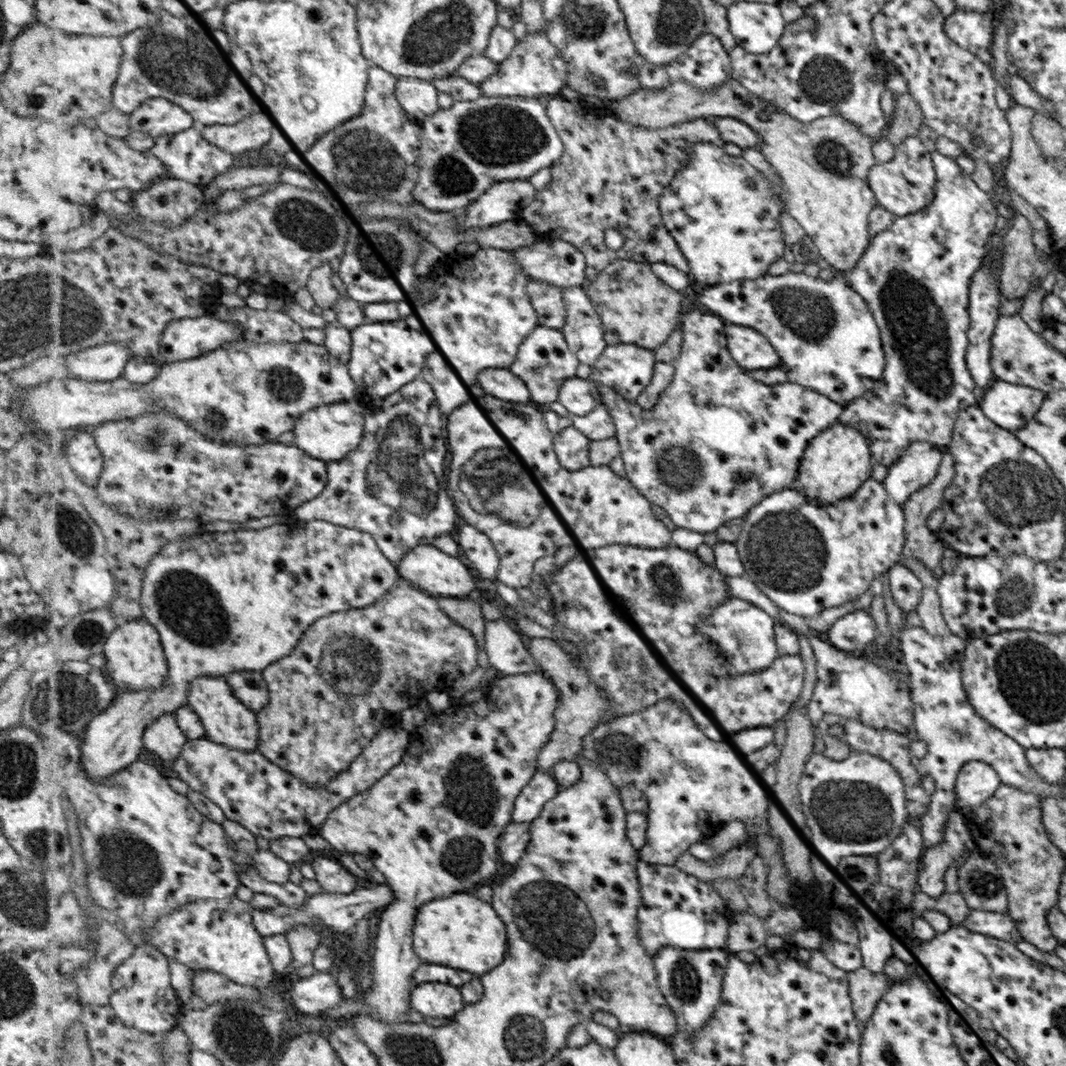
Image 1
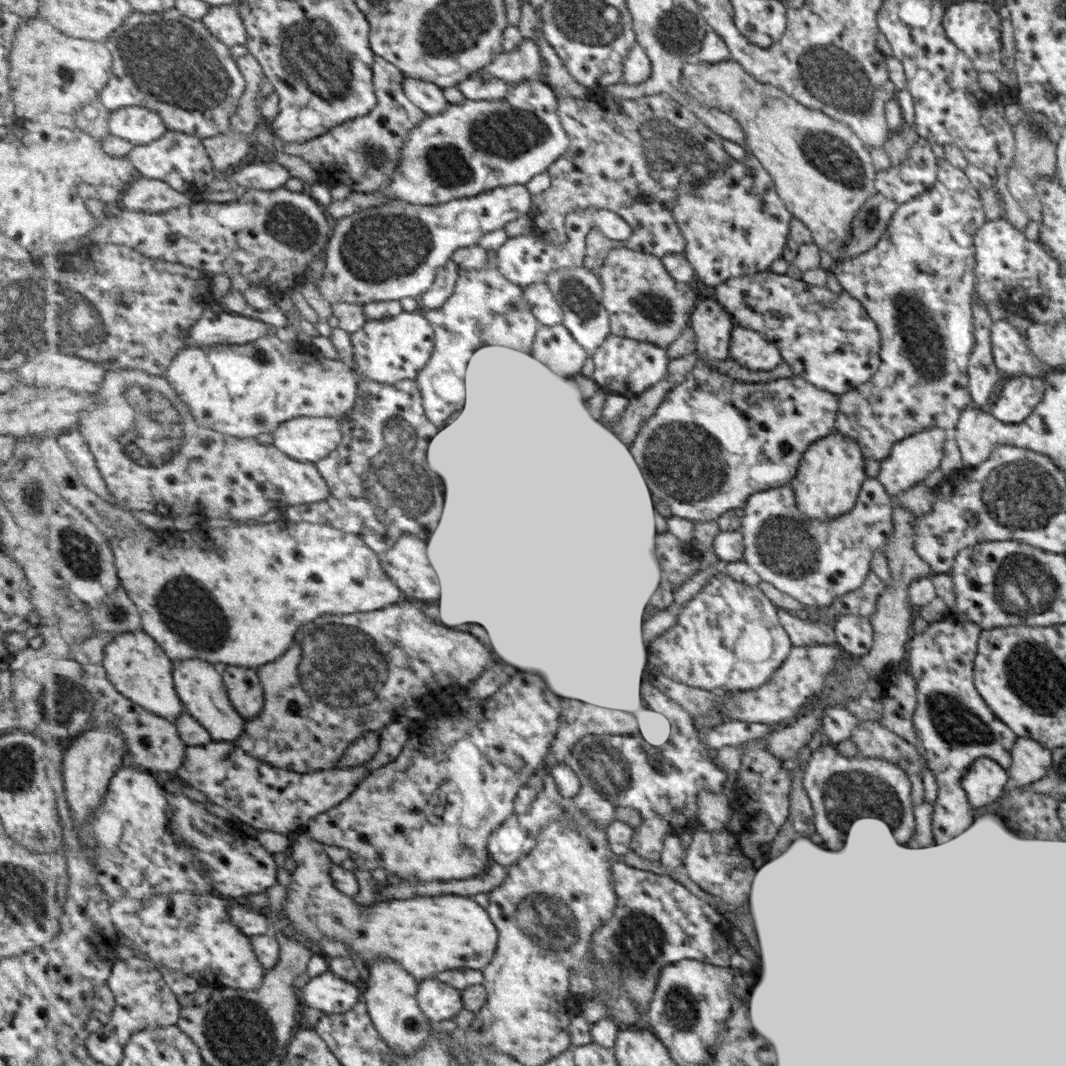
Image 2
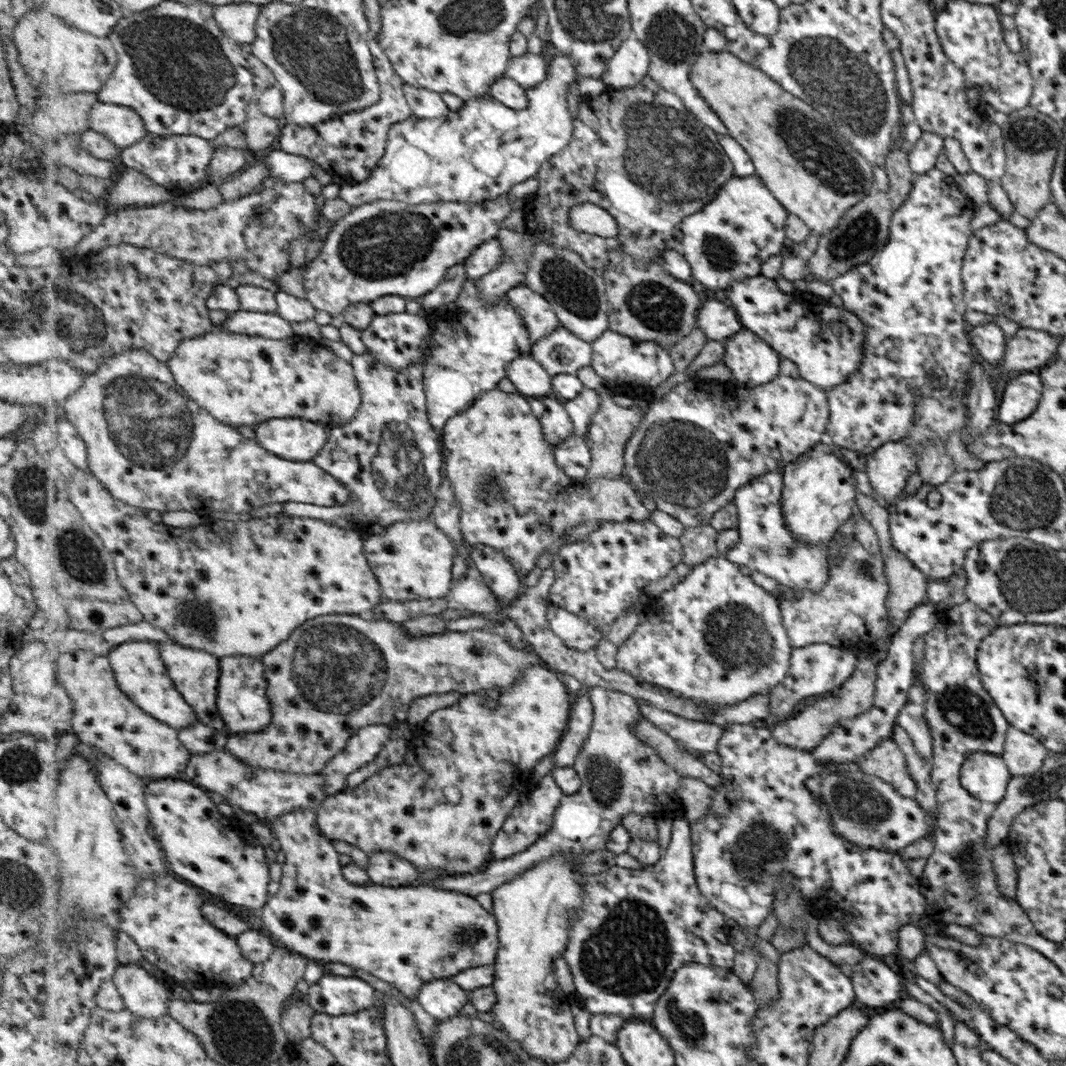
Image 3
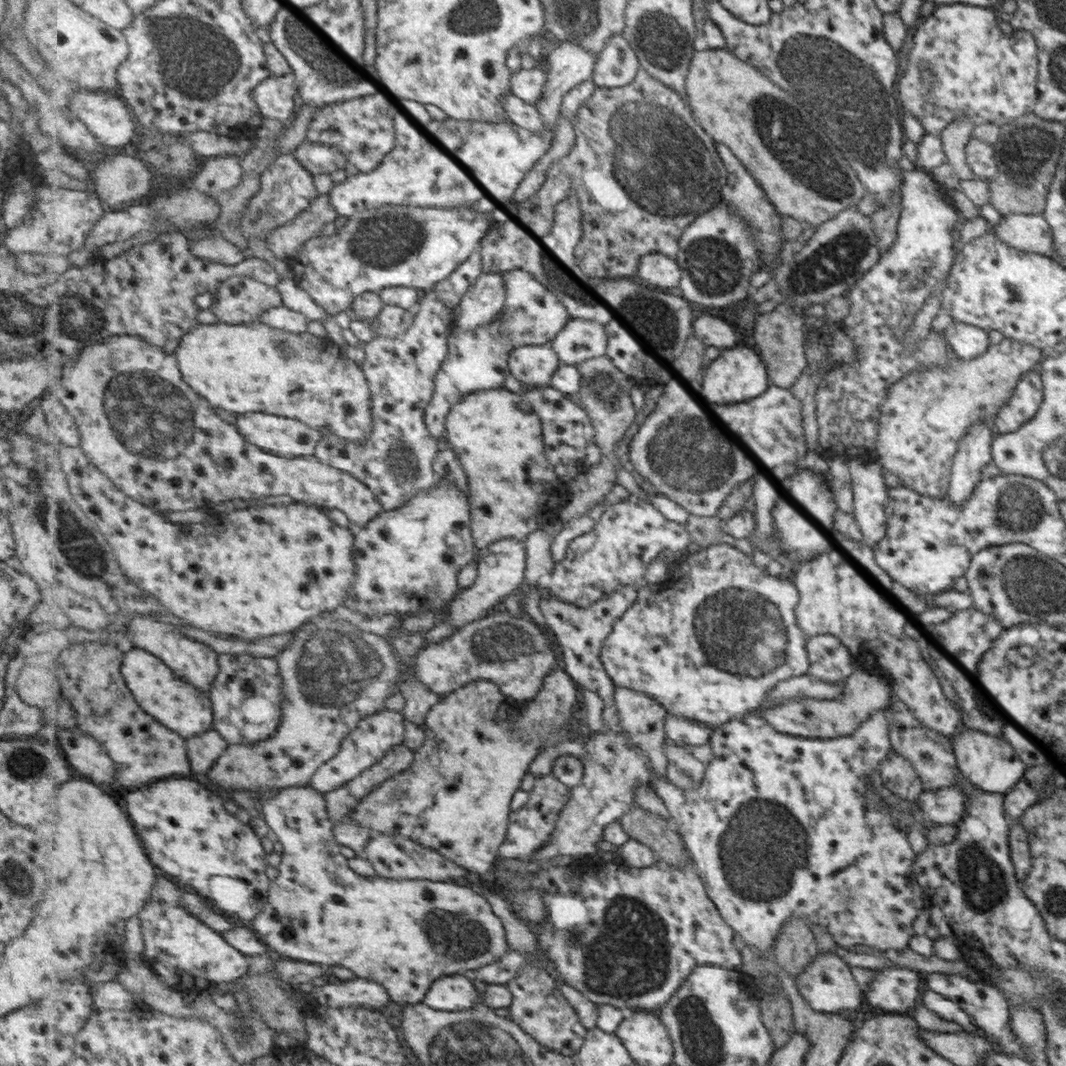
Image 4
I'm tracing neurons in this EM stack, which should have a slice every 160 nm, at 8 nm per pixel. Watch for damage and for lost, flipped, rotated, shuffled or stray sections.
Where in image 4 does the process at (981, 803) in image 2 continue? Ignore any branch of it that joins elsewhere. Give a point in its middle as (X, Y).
(992, 766)

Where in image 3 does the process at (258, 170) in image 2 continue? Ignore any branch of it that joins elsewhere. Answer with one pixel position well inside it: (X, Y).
(285, 166)

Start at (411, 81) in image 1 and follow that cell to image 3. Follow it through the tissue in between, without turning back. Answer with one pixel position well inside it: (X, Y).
(427, 105)

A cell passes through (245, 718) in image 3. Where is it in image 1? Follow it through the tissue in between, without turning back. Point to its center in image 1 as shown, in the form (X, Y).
(251, 688)

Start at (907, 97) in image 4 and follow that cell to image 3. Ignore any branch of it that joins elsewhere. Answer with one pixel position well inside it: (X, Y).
(970, 35)

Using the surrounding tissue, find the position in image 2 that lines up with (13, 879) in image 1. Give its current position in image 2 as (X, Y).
(11, 880)

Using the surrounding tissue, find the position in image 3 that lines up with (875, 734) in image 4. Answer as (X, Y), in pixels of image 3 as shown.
(868, 741)

